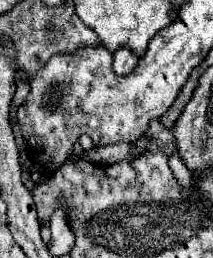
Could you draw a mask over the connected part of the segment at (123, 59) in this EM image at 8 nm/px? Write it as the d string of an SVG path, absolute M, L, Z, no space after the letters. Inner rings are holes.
M119 49L119 53L113 55L113 71L117 75L129 75L137 65L137 61L139 59L129 49Z

